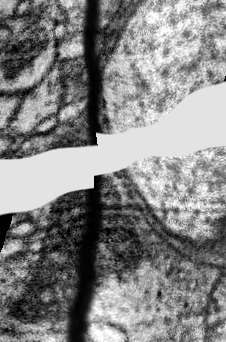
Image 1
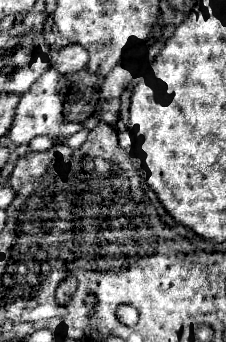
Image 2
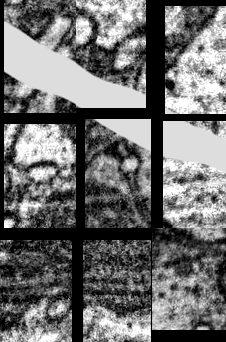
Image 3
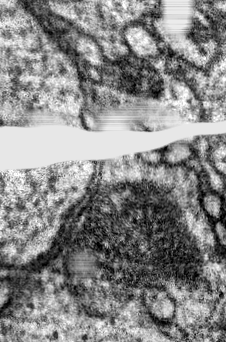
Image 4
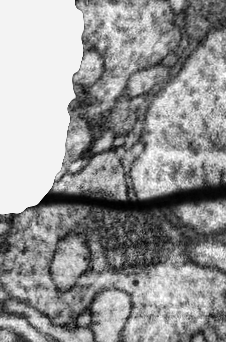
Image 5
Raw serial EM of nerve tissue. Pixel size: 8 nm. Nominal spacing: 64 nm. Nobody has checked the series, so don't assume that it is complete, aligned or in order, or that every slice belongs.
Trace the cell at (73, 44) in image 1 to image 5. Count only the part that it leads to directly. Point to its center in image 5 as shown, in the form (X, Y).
(87, 69)

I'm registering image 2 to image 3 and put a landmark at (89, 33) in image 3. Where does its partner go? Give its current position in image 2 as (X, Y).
(87, 57)

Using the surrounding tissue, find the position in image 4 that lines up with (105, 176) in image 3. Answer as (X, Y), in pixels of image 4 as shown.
(123, 165)

